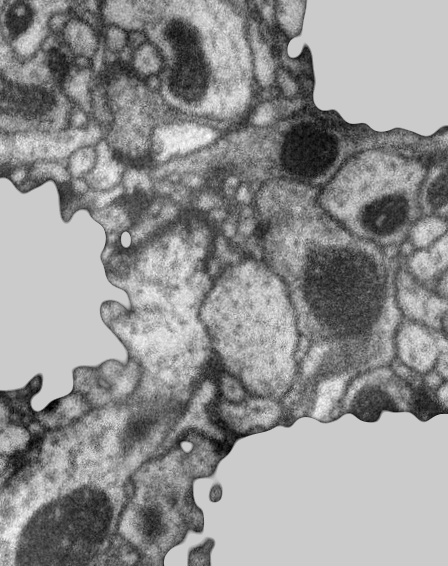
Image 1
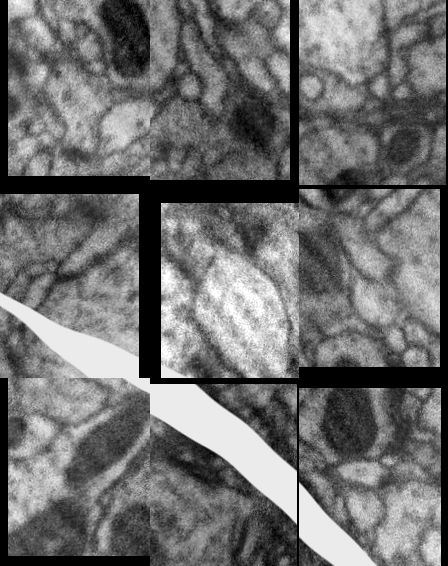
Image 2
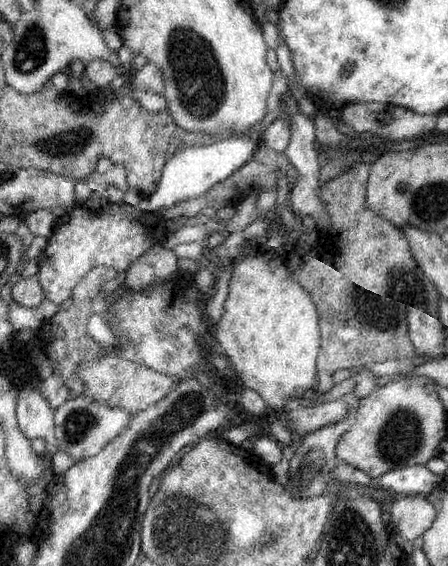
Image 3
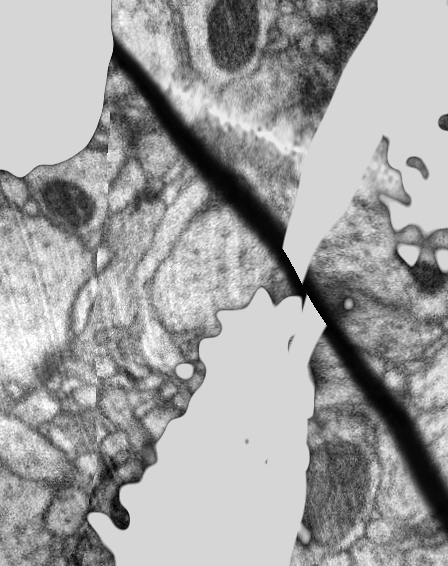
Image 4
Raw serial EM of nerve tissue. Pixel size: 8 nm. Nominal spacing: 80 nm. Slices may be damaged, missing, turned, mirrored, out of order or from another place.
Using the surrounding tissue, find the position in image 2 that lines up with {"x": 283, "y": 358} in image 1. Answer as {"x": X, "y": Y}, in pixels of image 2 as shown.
{"x": 277, "y": 347}

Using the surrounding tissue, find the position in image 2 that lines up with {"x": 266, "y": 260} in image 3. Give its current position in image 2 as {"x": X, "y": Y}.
{"x": 237, "y": 246}

